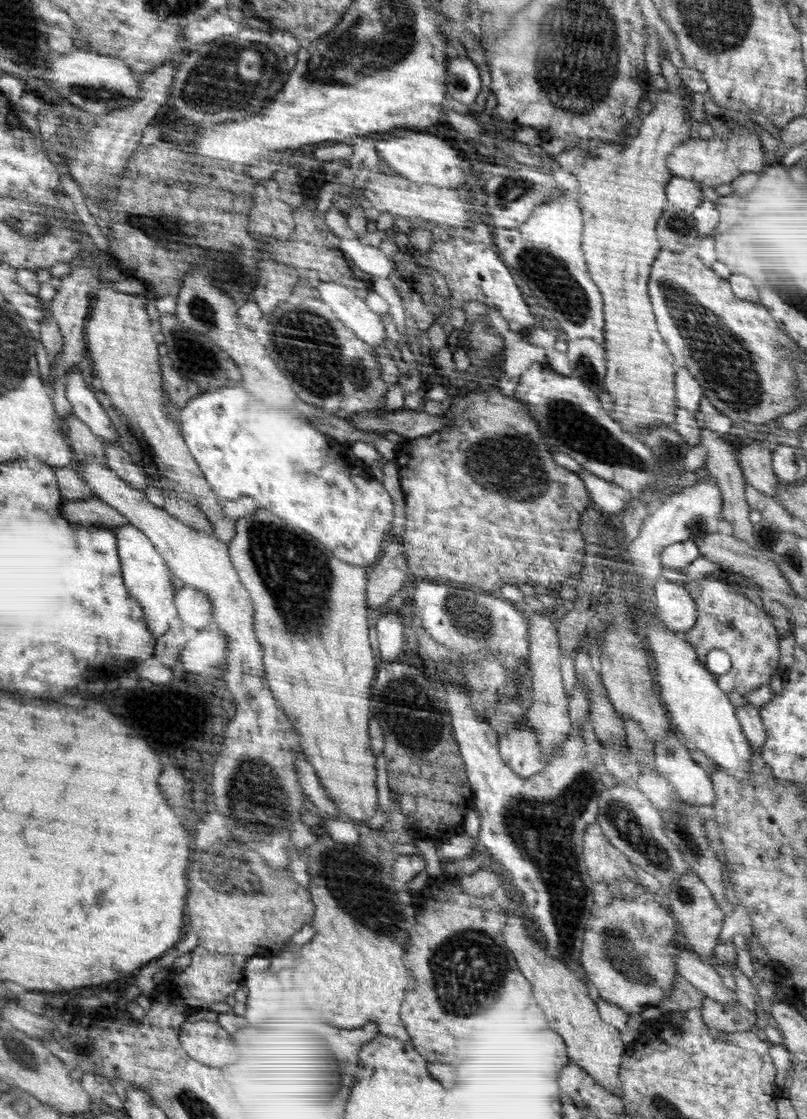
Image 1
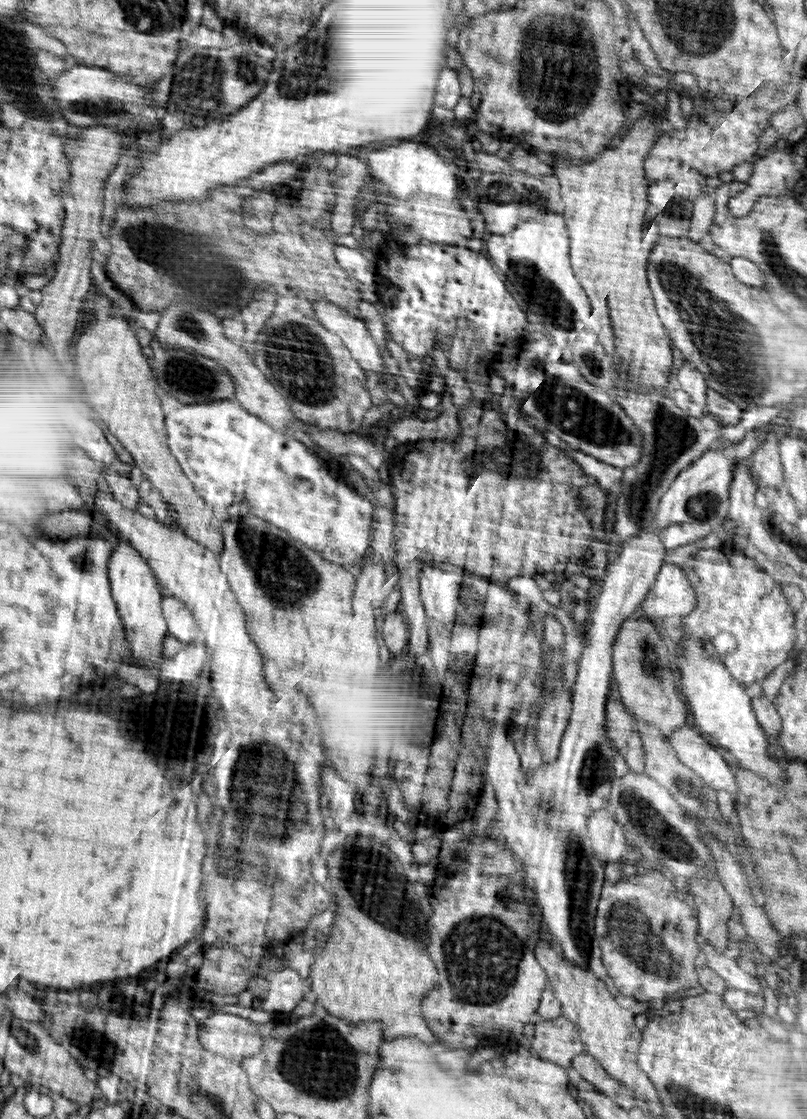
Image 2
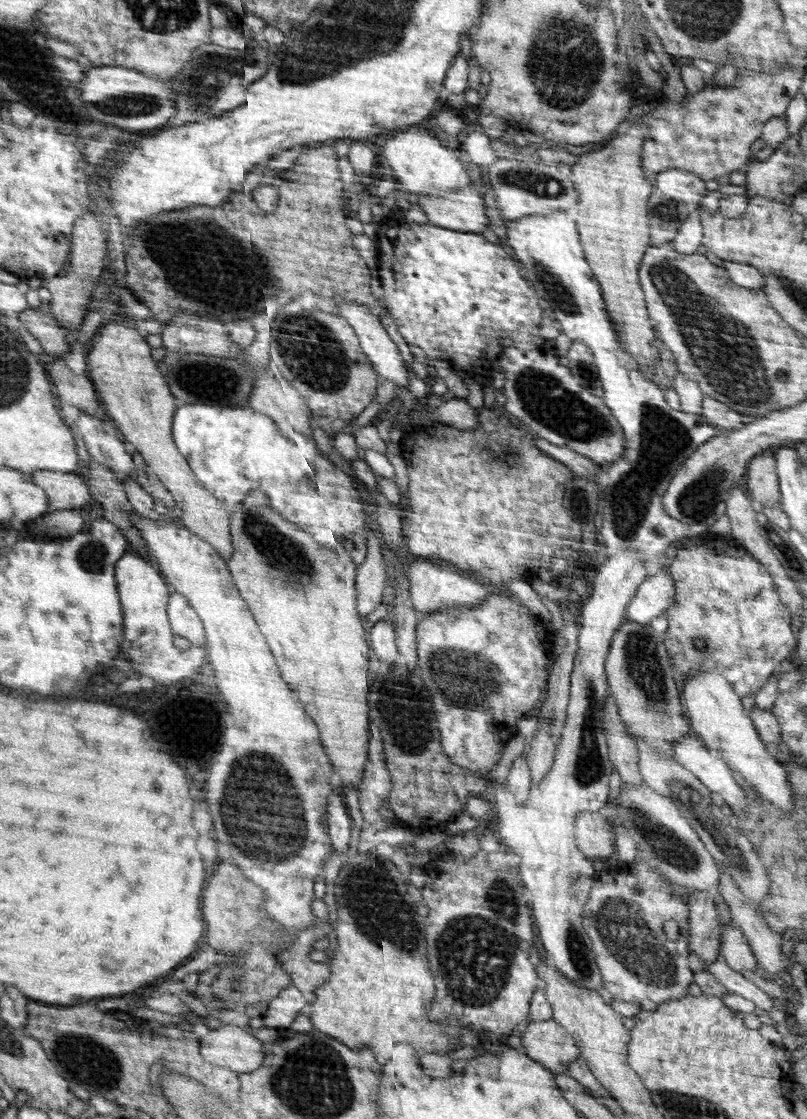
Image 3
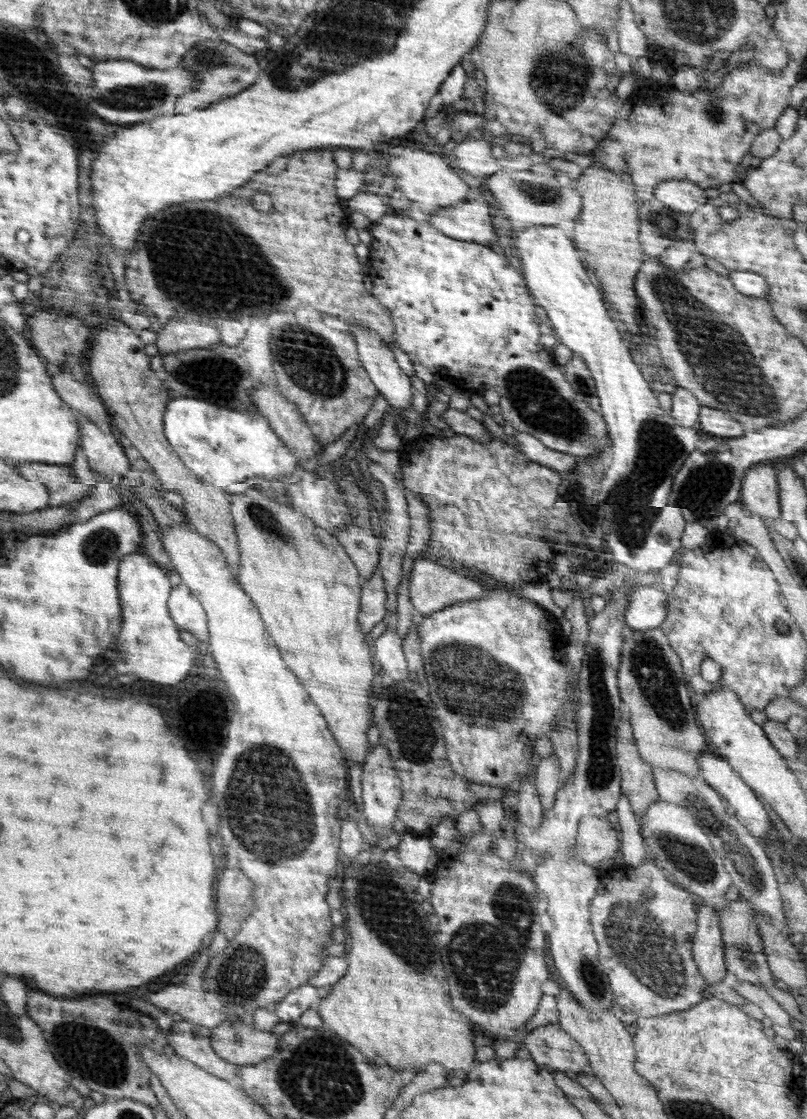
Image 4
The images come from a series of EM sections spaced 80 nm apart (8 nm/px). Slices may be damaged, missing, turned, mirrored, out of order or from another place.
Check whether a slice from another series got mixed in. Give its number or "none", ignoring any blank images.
none

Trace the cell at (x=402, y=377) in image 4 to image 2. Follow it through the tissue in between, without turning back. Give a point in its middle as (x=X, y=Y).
(x=353, y=330)

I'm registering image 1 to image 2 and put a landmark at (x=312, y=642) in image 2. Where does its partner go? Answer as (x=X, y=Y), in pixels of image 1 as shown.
(x=320, y=634)

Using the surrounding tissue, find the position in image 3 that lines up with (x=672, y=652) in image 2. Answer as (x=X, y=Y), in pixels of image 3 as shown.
(x=664, y=653)

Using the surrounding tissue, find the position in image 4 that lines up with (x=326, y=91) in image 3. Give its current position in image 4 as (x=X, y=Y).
(x=320, y=98)

